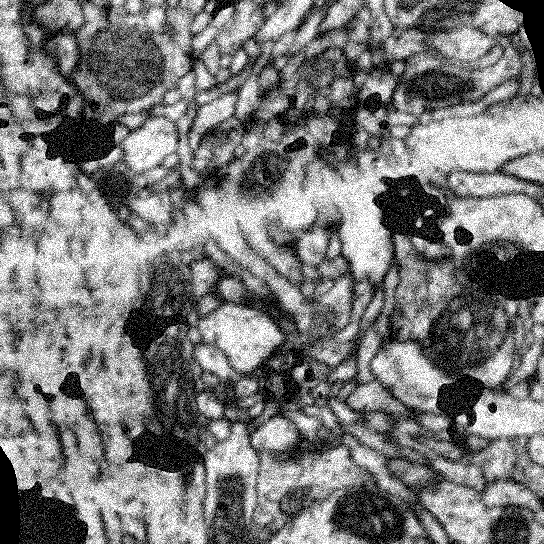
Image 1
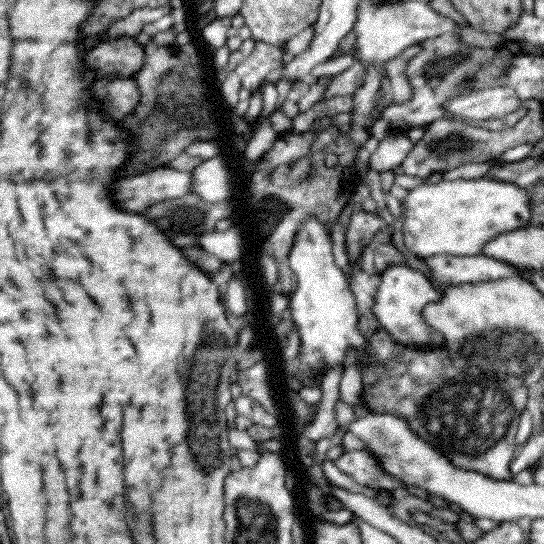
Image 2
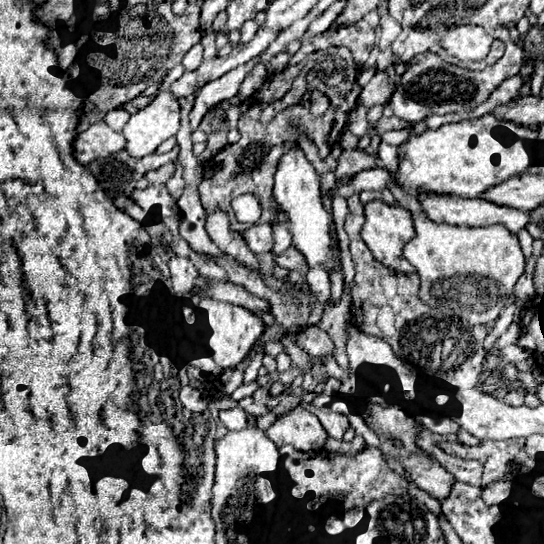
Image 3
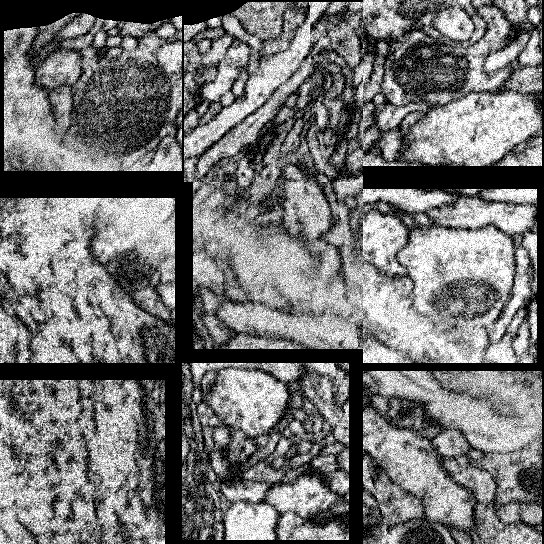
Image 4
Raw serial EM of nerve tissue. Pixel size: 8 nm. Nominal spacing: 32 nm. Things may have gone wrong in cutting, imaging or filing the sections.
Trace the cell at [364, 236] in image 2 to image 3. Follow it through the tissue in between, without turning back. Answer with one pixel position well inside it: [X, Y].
[352, 160]

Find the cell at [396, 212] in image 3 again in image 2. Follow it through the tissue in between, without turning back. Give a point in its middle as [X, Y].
[403, 293]

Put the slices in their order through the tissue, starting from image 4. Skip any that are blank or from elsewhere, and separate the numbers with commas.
4, 3, 1, 2

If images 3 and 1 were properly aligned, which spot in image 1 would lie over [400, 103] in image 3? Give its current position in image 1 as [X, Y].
[403, 98]

